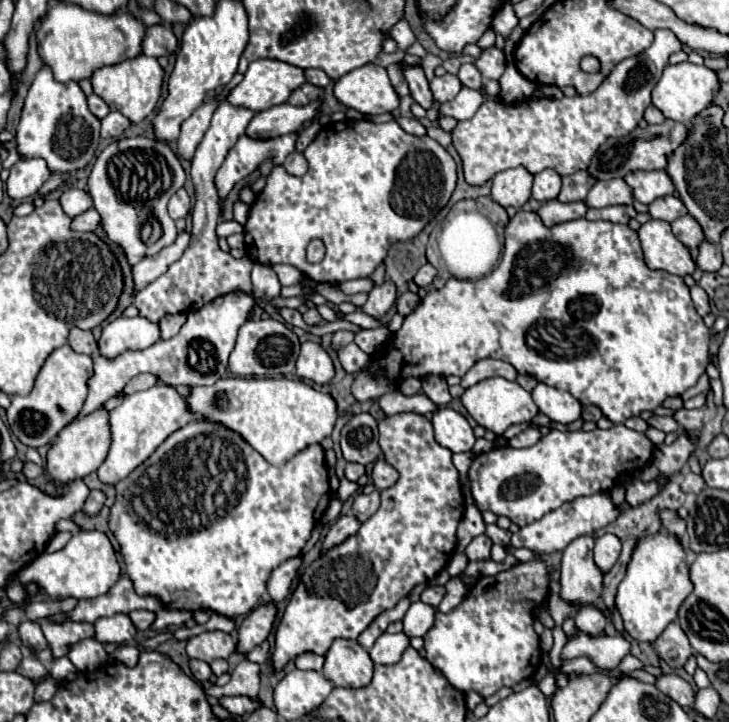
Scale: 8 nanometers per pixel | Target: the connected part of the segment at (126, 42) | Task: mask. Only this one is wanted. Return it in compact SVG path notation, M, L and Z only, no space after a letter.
M55 3L47 9L35 35L37 53L43 65L51 67L57 81L79 81L91 77L91 71L95 71L95 67L119 63L119 59L131 59L139 55L143 31L145 25L123 9L117 9L113 15L103 15L87 11L73 3Z

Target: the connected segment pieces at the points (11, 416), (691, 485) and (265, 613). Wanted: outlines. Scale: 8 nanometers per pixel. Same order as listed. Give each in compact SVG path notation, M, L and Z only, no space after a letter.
M69 345L55 349L41 367L33 391L27 397L11 397L7 421L17 439L29 447L41 447L53 441L53 437L79 415L83 399L87 397L87 379L91 371L93 361L89 355L79 355Z
M689 471L681 477L681 491L683 493L699 493L703 487L705 487L705 481L701 475L695 475Z
M275 603L259 605L257 609L253 609L253 611L243 619L243 623L239 625L237 651L249 653L255 645L263 643L263 641L267 639L267 635L271 633L275 615L277 615Z

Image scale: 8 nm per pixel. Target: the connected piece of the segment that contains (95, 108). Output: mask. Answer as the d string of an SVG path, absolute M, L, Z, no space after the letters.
M89 95L89 97L87 97L87 105L89 105L89 111L91 111L95 117L99 117L99 119L103 119L103 117L109 113L107 103L105 103L103 99L99 99L97 95Z

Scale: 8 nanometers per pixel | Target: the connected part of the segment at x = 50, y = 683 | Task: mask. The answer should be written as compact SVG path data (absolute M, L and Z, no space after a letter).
M49 677L35 687L35 701L49 701L55 695L55 691L57 691L57 683L55 679Z

